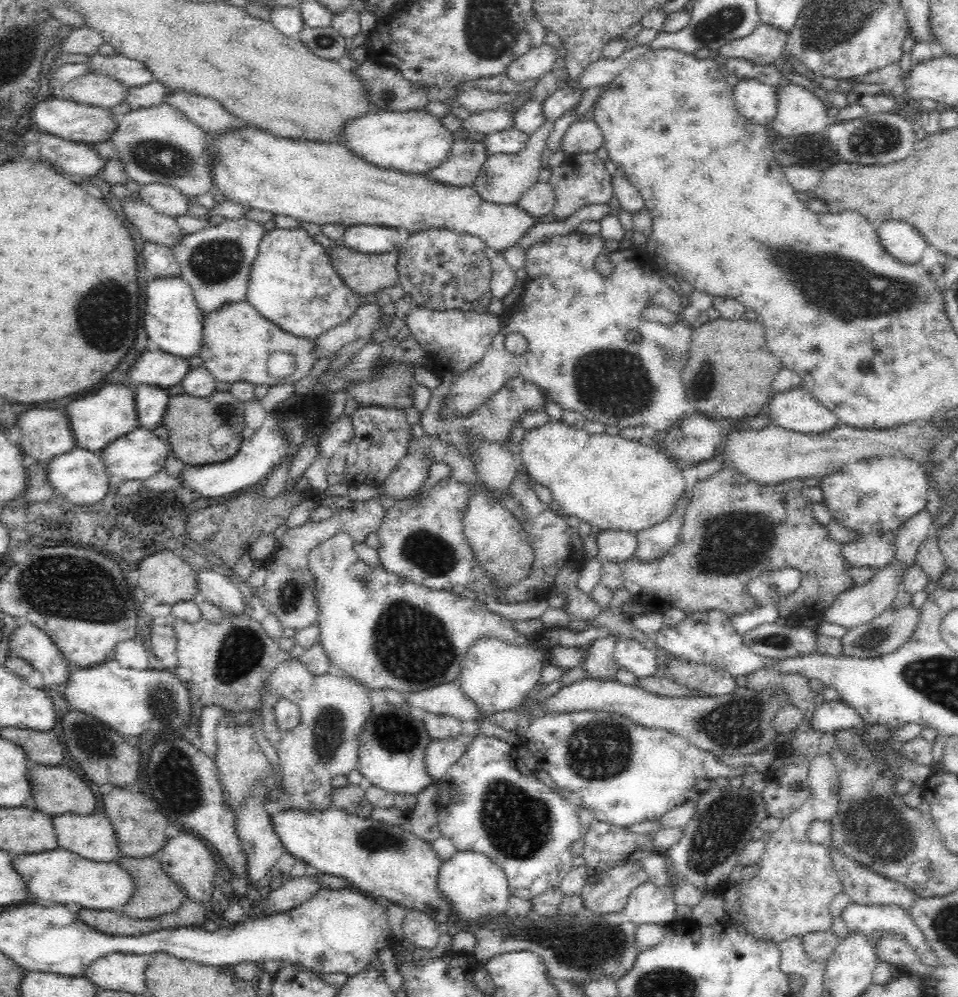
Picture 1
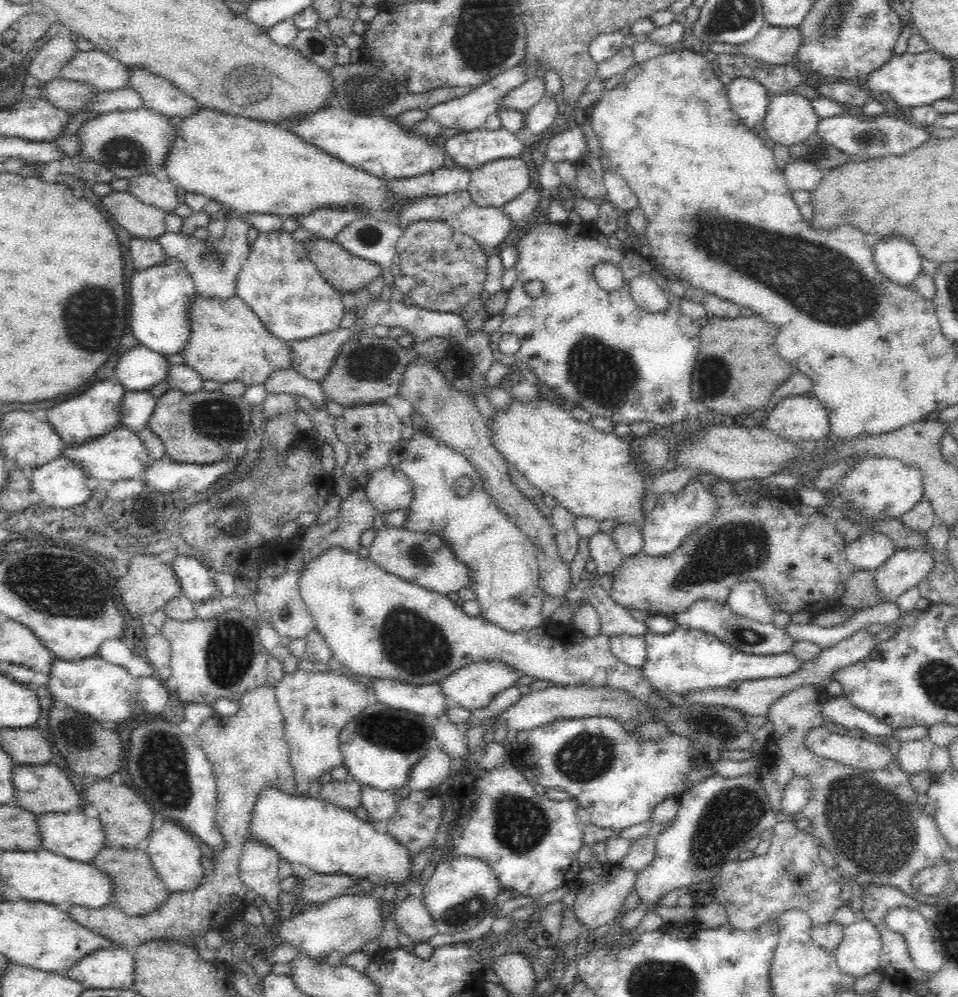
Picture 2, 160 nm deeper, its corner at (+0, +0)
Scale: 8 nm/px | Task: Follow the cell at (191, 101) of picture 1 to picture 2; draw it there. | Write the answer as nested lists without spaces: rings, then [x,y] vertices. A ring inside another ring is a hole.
[[[132,68],[128,78],[129,80],[124,88],[136,91],[142,99],[142,106],[148,110],[166,116],[188,116],[188,114],[192,114],[192,112],[198,110],[199,104],[196,102],[196,99],[182,93],[182,91],[175,88],[168,80],[165,80],[160,75],[148,72],[142,68]]]

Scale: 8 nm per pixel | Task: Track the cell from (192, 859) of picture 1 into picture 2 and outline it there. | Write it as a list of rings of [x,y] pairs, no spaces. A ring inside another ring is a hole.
[[[164,822],[158,830],[152,830],[143,846],[150,857],[150,863],[156,871],[156,875],[162,879],[165,888],[170,892],[187,892],[196,889],[204,868],[200,865],[202,854],[198,843],[192,840],[190,834],[186,834],[179,825],[172,822]]]

